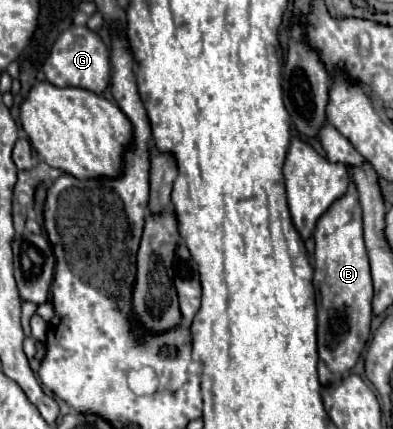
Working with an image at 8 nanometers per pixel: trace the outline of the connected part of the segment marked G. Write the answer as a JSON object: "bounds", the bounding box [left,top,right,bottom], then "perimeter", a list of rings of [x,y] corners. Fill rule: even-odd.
{"bounds":[43,25,111,95],"perimeter":[[[73,25],[67,29],[55,43],[43,65],[45,79],[55,87],[81,87],[101,95],[111,81],[111,65],[109,65],[109,49],[101,41],[101,37],[87,27]]]}

